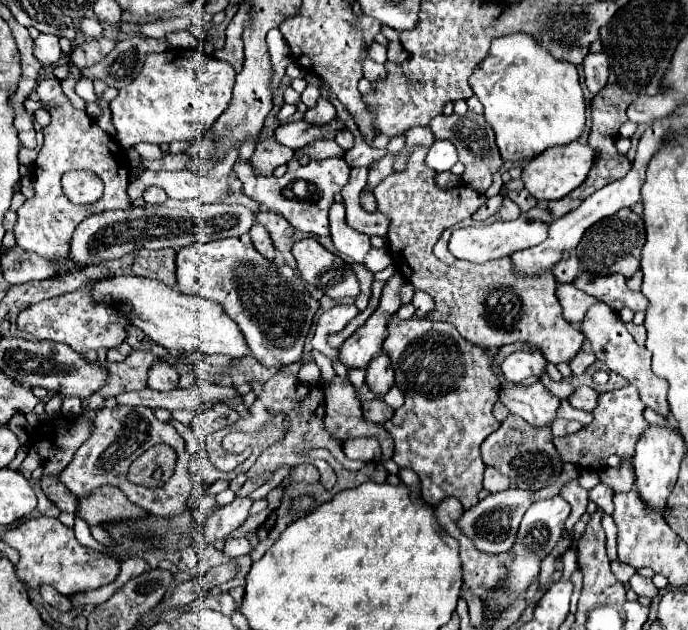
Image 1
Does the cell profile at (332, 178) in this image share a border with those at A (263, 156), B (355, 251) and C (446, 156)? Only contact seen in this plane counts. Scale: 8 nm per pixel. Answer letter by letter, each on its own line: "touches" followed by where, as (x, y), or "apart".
A: touches (255, 170)
B: touches (328, 219)
C: apart

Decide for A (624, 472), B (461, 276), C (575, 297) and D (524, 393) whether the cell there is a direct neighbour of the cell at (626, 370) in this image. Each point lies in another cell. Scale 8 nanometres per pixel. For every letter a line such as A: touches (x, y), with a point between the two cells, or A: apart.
A: apart
B: touches (581, 333)
C: touches (586, 312)
D: apart

